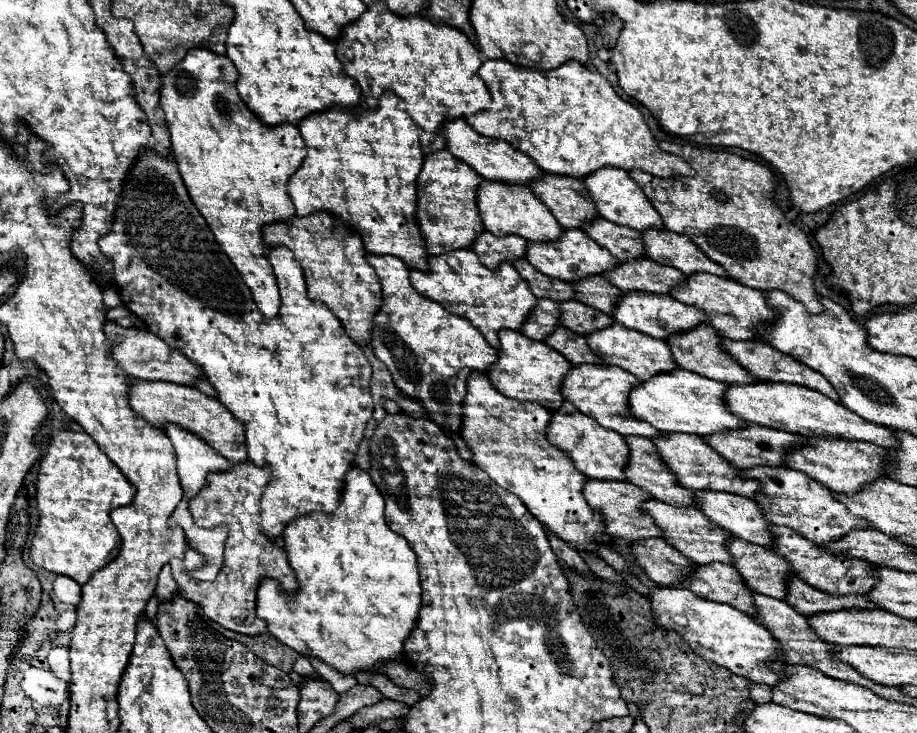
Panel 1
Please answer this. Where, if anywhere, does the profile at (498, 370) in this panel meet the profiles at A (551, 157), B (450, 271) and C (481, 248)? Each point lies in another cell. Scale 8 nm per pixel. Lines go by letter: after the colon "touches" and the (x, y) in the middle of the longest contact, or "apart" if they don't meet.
A: apart
B: touches (503, 329)
C: apart

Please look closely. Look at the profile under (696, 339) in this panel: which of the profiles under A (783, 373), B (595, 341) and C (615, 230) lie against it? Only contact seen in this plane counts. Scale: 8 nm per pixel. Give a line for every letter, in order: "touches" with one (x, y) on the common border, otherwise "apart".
A: touches (739, 362)
B: touches (672, 354)
C: apart

